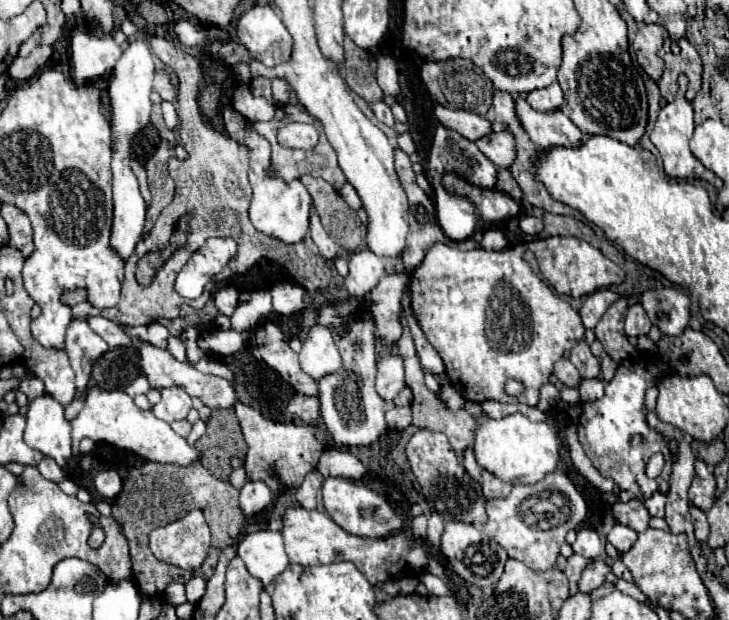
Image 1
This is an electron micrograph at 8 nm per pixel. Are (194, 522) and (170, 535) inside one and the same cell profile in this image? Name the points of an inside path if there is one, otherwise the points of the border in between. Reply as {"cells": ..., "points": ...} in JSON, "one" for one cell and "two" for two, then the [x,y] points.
{"cells":"one","points":[[170,533]]}

